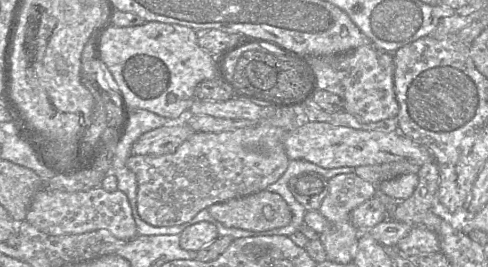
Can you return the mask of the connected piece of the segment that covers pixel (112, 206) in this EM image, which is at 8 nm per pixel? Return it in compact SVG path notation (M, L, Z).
M45 185L35 194L25 220L53 236L107 230L118 239L130 241L138 235L127 196L120 190L108 192L101 186L87 191L66 192Z

